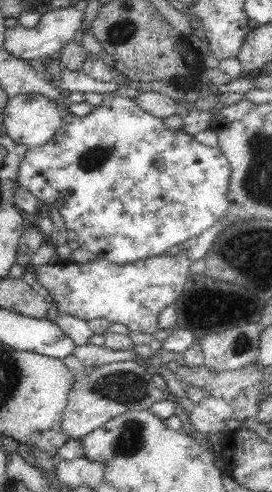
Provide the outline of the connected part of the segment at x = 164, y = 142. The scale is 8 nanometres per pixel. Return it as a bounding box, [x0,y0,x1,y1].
[17,93,231,265]

